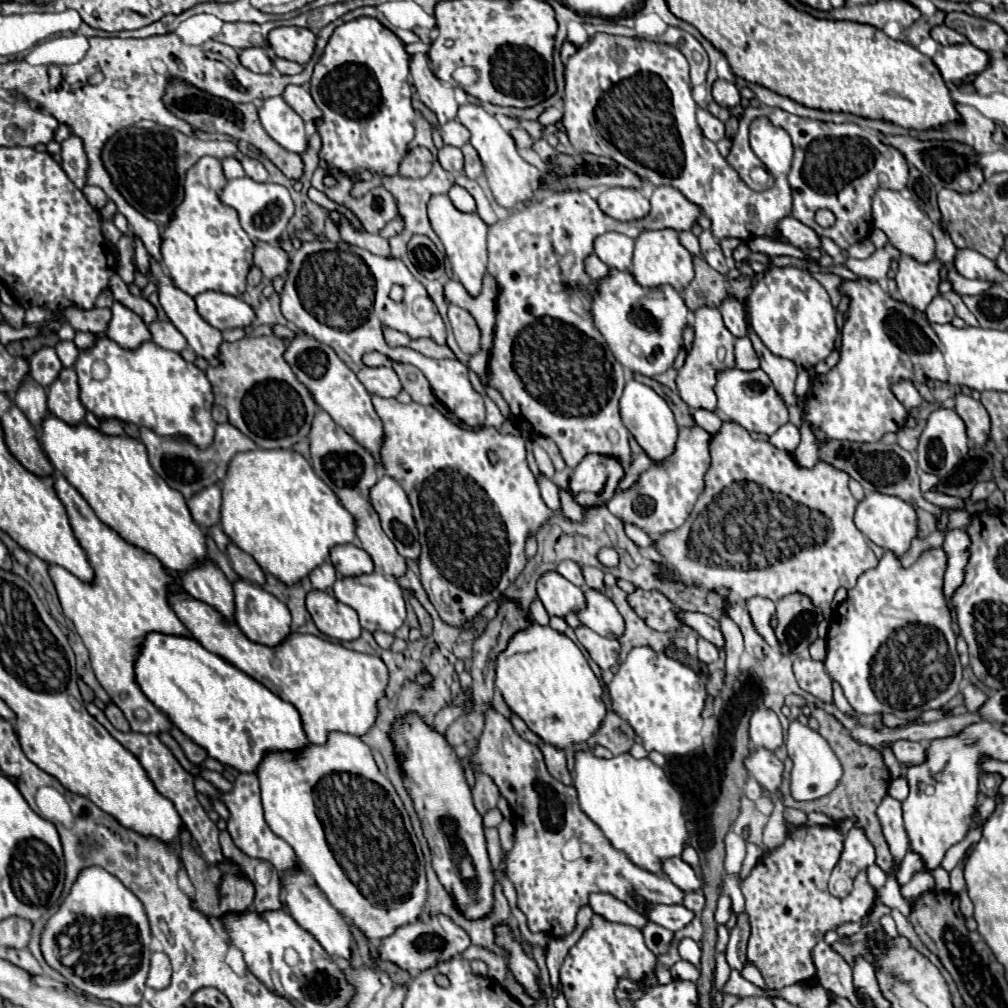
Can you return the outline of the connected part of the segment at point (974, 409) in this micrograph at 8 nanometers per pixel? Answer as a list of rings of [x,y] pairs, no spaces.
[[[958,394],[956,396],[956,412],[960,414],[960,418],[964,418],[968,436],[974,444],[982,446],[990,440],[988,438],[990,418],[978,400],[974,400],[972,396],[966,396],[966,394]]]

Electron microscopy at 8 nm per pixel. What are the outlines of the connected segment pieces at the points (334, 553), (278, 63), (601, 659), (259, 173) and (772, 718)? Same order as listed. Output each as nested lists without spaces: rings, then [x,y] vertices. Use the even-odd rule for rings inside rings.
[[[340,544],[330,550],[330,562],[342,576],[370,574],[374,570],[372,558],[364,554],[364,550],[356,544]]]
[[[274,58],[272,64],[278,68],[278,72],[282,74],[298,74],[302,70],[302,66],[298,62],[290,62],[290,60],[284,60],[284,58]]]
[[[584,624],[578,626],[574,632],[576,632],[580,644],[588,650],[590,658],[592,658],[602,670],[608,670],[608,668],[612,668],[612,666],[618,662],[620,650],[622,650],[622,644],[620,644],[618,638],[604,638],[604,636],[596,634],[594,630],[586,628]]]
[[[244,156],[242,158],[242,168],[256,182],[266,182],[268,180],[268,170],[262,166],[262,162],[258,162],[258,160],[250,158],[250,156]]]
[[[758,708],[750,716],[750,744],[752,748],[766,748],[774,752],[784,742],[782,726],[774,710],[770,708]]]

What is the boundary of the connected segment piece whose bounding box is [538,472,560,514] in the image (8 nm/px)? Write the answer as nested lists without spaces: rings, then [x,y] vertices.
[[[542,472],[538,474],[538,486],[540,486],[540,492],[542,492],[542,498],[544,502],[556,512],[560,514],[560,504],[558,504],[558,486],[552,482],[552,478],[544,476]]]

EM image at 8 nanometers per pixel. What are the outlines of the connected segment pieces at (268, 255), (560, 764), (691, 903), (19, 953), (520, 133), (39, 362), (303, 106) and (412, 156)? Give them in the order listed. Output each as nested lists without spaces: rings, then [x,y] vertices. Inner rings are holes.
[[[256,242],[254,250],[254,264],[262,270],[262,274],[268,280],[274,280],[276,276],[284,276],[290,266],[290,256],[276,244],[268,242]]]
[[[544,744],[540,750],[544,752],[544,764],[546,764],[548,772],[556,780],[560,780],[564,784],[572,784],[572,774],[566,768],[566,754],[564,754],[564,750],[560,750],[560,748],[552,746],[552,744]]]
[[[684,892],[682,904],[698,916],[702,912],[702,908],[704,908],[704,896],[700,892]]]
[[[8,948],[8,950],[6,950],[6,960],[10,960],[12,964],[16,964],[16,966],[28,970],[30,974],[42,974],[40,964],[36,962],[36,958],[30,954],[28,948],[22,948],[22,950]]]
[[[512,128],[512,130],[510,130],[510,136],[514,138],[514,142],[516,142],[518,148],[528,148],[528,146],[532,144],[532,138],[530,138],[528,132],[524,132],[522,128]]]
[[[50,346],[36,350],[30,356],[28,364],[30,364],[32,378],[36,378],[36,382],[40,382],[42,386],[50,386],[56,380],[56,374],[62,370],[62,362],[58,360],[54,348]]]
[[[288,84],[282,92],[282,98],[302,116],[304,122],[314,122],[320,118],[320,110],[316,110],[316,104],[312,102],[312,96],[302,86]]]
[[[418,146],[418,148],[412,148],[412,150],[404,156],[402,164],[406,164],[406,176],[408,176],[408,178],[422,178],[422,176],[426,176],[426,174],[430,172],[430,168],[432,168],[432,154],[430,154],[428,148]]]

